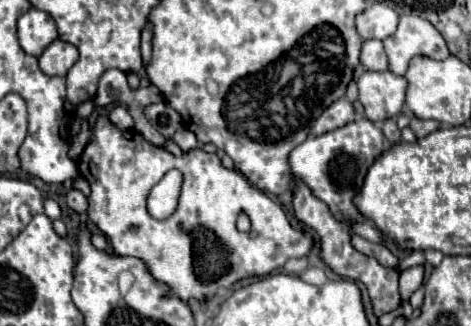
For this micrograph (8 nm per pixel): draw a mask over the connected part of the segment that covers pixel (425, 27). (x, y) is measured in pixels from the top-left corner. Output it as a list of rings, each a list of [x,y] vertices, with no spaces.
[[[401,16],[395,34],[383,40],[389,70],[405,74],[413,56],[429,56],[433,60],[445,60],[449,56],[447,44],[441,32],[425,18]]]

